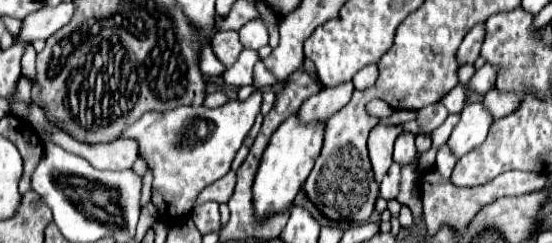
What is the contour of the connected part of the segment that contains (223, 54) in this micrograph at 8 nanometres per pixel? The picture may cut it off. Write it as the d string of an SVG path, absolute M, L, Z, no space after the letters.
M219 31L219 33L215 33L215 37L211 41L211 47L213 47L215 57L225 67L231 67L237 61L239 53L243 51L243 45L239 41L239 33L237 31Z

